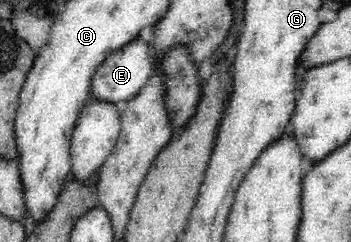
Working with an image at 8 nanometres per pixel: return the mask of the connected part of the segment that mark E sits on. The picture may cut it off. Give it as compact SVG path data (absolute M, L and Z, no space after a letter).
M138 36L123 48L112 52L101 62L101 66L93 74L89 98L101 99L122 106L145 86L153 71L154 63L153 58L151 58L151 48L146 41Z

